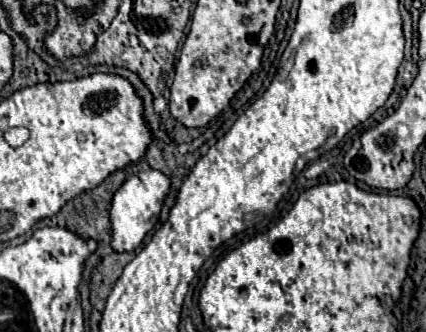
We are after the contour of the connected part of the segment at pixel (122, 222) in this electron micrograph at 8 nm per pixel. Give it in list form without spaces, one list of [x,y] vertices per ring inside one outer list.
[[[143,170],[123,182],[111,200],[109,220],[111,220],[111,248],[115,252],[133,252],[145,238],[145,234],[155,226],[161,204],[169,190],[169,178],[157,170]]]

